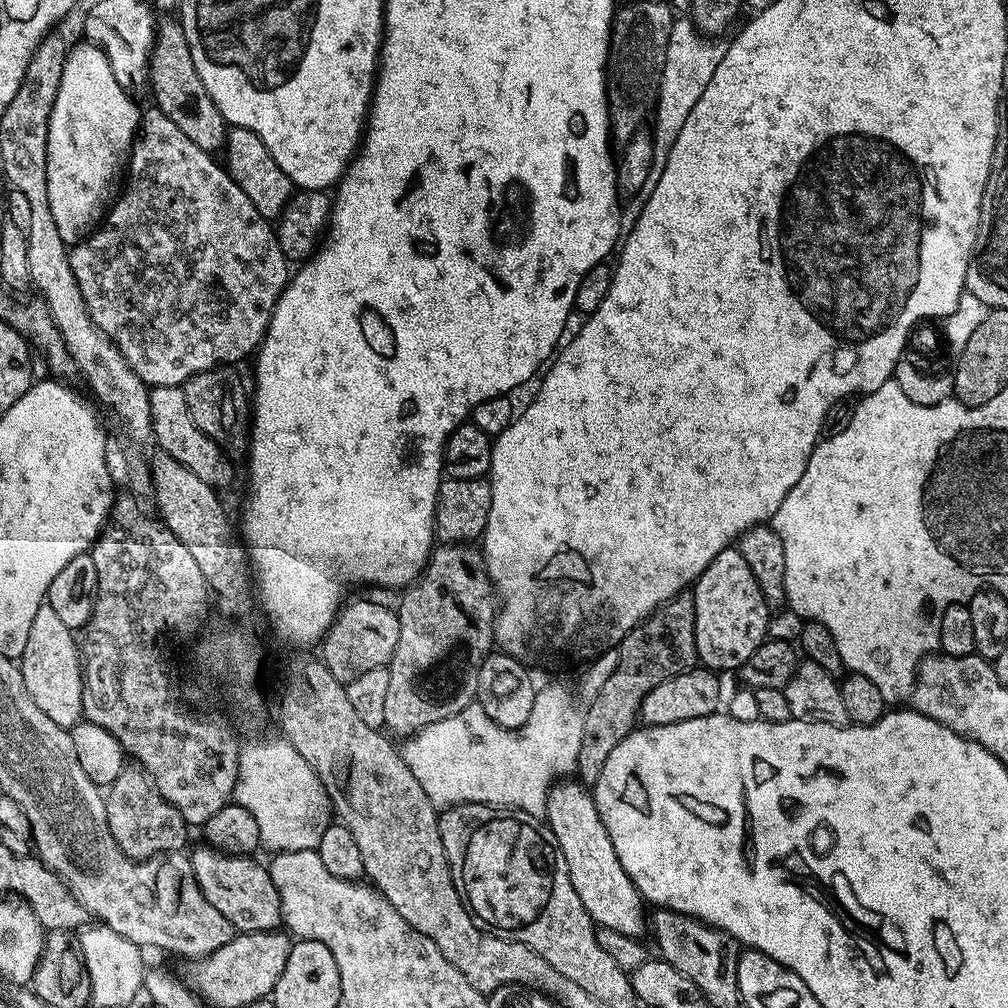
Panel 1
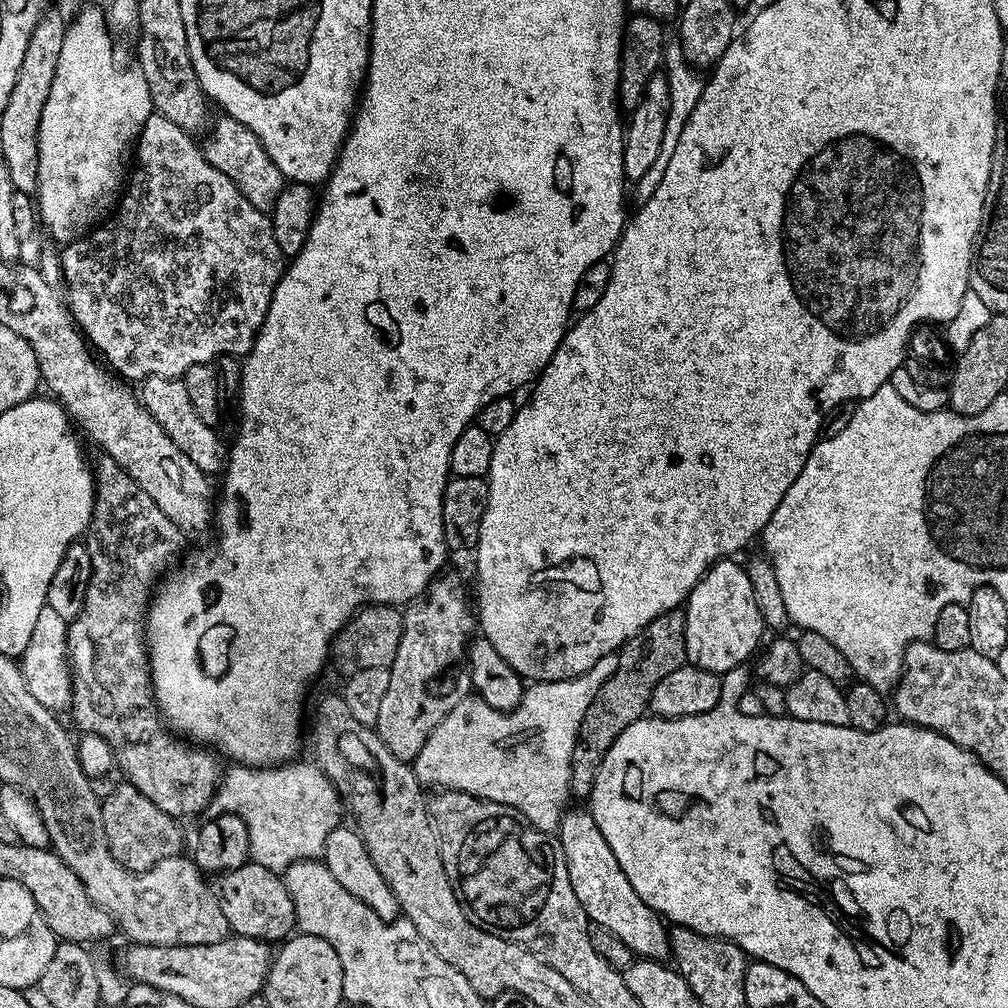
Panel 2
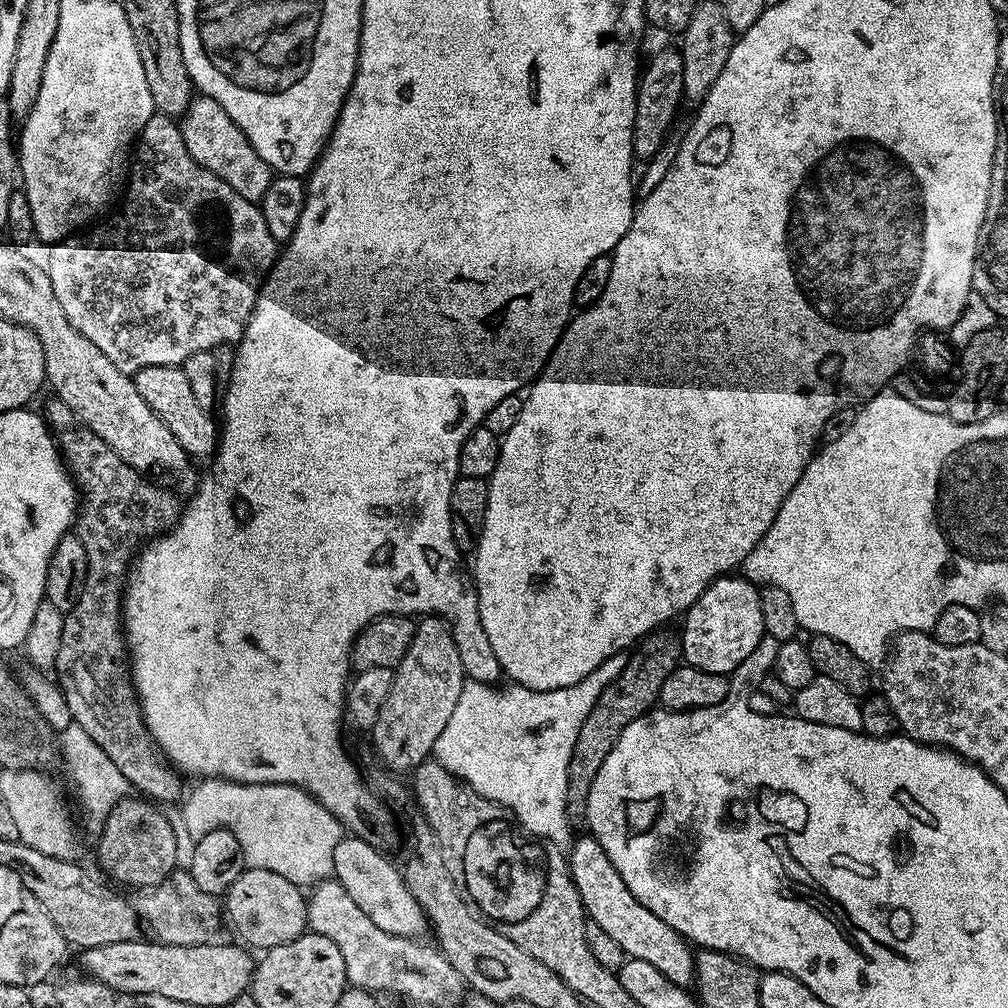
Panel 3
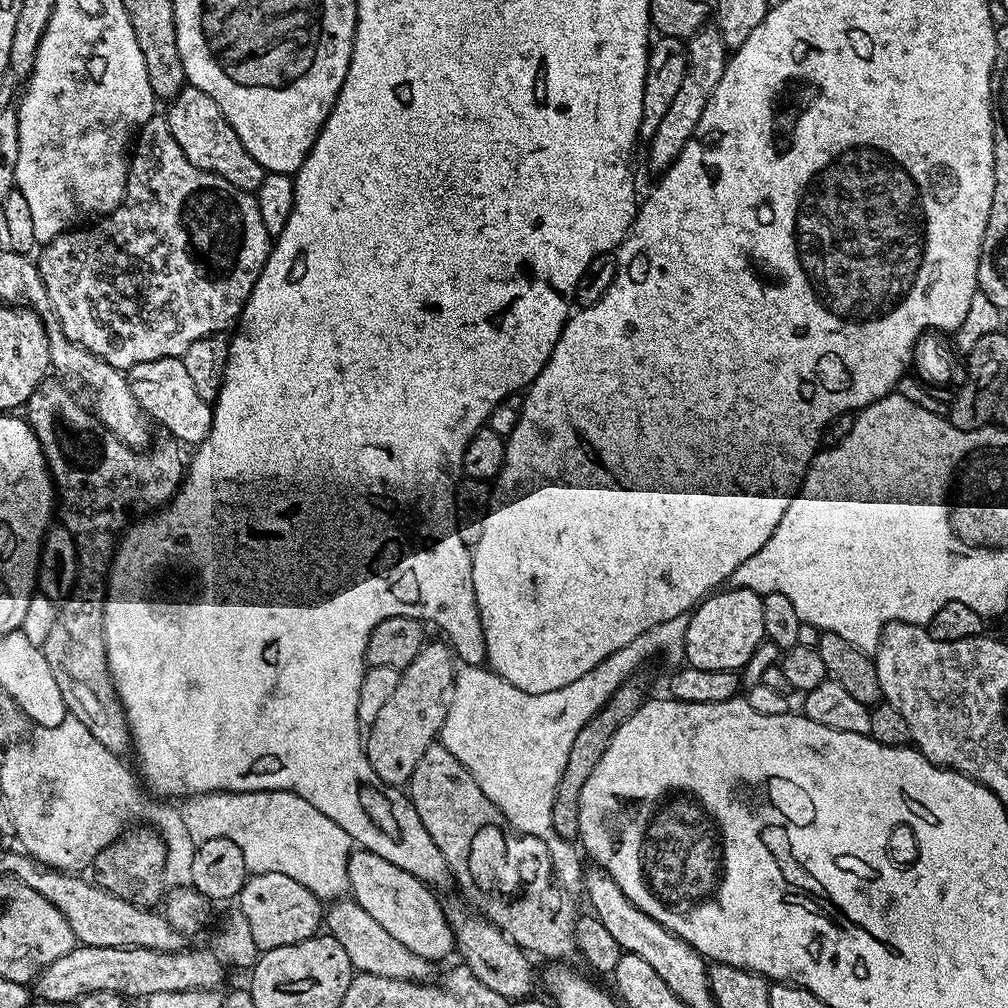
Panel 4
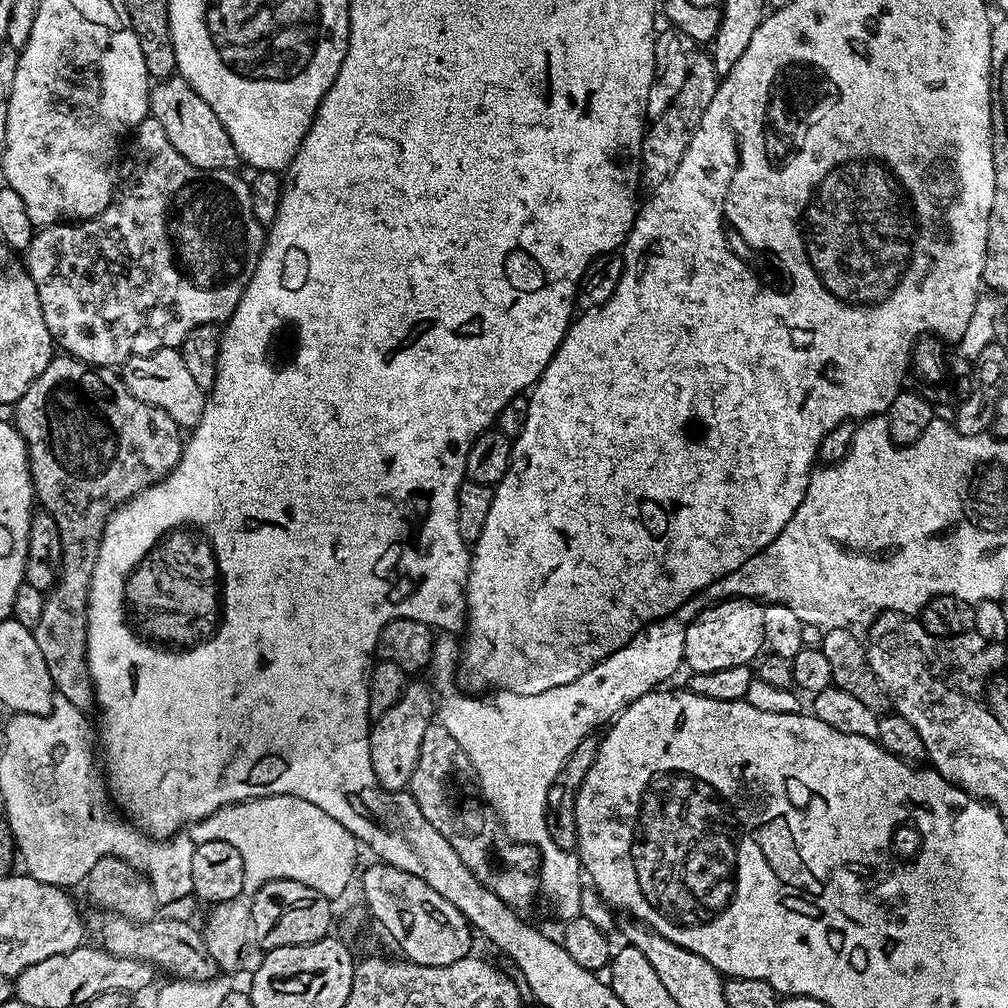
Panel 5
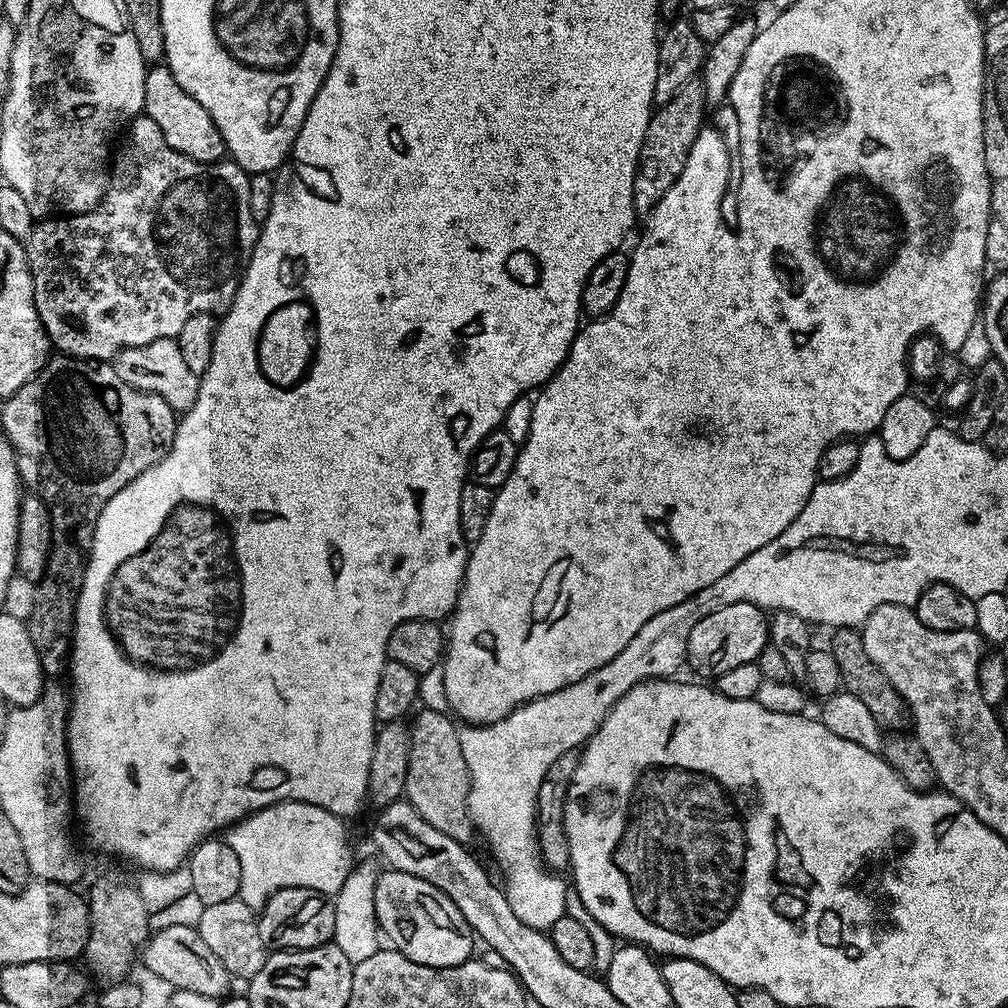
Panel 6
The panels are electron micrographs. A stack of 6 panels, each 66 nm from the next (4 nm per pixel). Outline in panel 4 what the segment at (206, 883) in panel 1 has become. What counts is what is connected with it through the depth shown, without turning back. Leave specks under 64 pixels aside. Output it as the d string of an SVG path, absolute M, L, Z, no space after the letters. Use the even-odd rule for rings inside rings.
M258 873L249 875L242 886L238 903L240 902L240 912L244 915L243 923L246 929L253 936L253 942L257 949L267 950L278 946L290 946L303 940L309 940L317 935L322 928L322 901L314 893L302 886L301 882L296 882L286 874L280 873Z

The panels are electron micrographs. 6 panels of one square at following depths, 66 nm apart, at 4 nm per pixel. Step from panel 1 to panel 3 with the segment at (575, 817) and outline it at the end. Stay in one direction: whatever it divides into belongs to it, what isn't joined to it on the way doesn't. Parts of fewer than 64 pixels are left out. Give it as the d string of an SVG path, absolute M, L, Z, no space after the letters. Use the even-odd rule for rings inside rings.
M584 834L581 840L575 840L571 841L572 853L569 851L566 859L572 874L572 885L578 890L587 919L598 922L598 926L602 926L602 930L606 930L606 934L622 946L625 957L650 962L650 966L662 970L670 982L688 988L696 974L696 961L689 941L666 926L658 914L650 914L650 910L646 910L646 906L630 894L630 886L622 882L622 874L614 870L610 858L606 858L606 850L598 846L591 834Z

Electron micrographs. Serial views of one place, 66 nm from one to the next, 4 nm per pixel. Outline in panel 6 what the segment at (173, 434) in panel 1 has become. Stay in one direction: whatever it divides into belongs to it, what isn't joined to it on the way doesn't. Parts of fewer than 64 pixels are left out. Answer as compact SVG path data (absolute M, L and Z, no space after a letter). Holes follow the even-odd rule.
M158 338L154 342L146 342L146 346L130 346L120 351L111 361L113 370L130 386L143 392L158 394L166 398L166 402L176 411L183 414L194 406L200 389L200 377L190 370L190 365L182 358L182 350L178 350L178 342L174 338Z

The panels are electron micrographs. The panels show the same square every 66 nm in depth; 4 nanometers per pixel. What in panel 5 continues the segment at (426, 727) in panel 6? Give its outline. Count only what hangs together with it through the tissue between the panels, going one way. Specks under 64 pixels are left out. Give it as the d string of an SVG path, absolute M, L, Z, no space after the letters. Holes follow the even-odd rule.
M438 722L429 724L422 737L422 748L418 750L418 766L414 766L414 774L408 783L414 802L418 802L418 810L426 822L454 846L454 854L462 858L466 870L478 878L482 887L496 894L510 909L528 908L532 899L538 896L540 853L535 845L511 840L491 808L479 799L464 796L464 787L473 780L470 758L462 746L454 742L450 730Z

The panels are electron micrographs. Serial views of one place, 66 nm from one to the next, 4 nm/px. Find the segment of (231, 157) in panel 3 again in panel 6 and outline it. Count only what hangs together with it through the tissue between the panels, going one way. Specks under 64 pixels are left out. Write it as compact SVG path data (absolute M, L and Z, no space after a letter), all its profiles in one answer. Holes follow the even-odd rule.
M152 66L145 71L143 115L149 116L158 125L162 138L166 138L166 143L178 150L178 154L186 154L186 158L194 158L194 162L203 164L214 164L225 159L224 139L218 126L214 126L214 118L210 118L206 109L195 98L190 98L182 86L178 86L167 66Z

